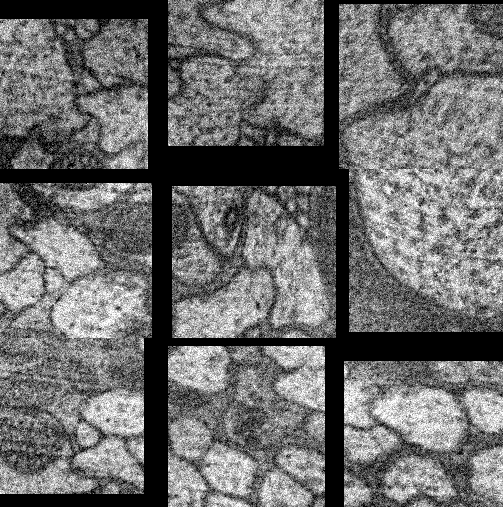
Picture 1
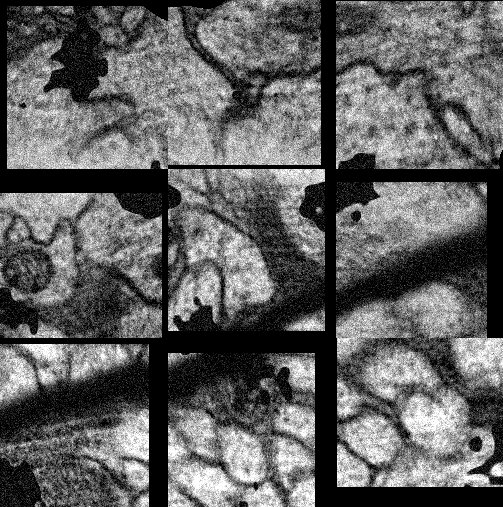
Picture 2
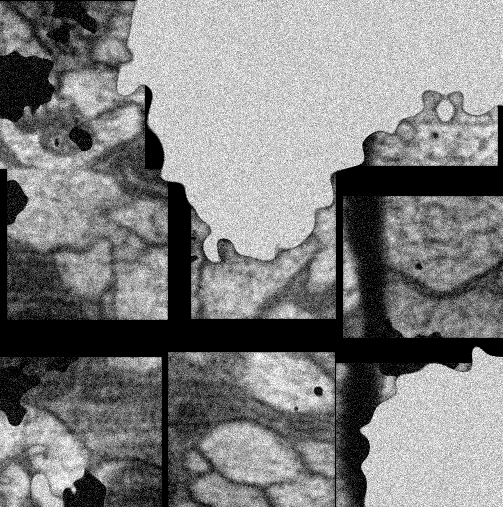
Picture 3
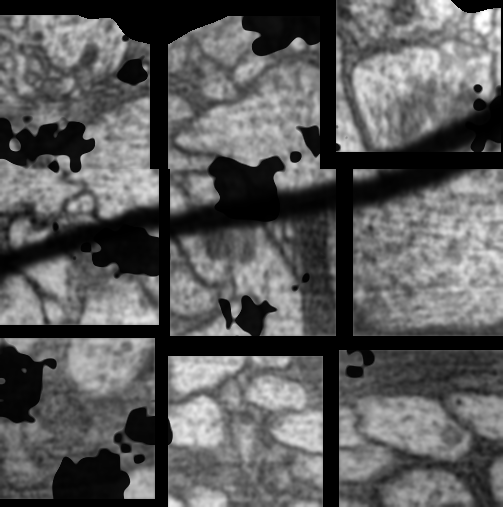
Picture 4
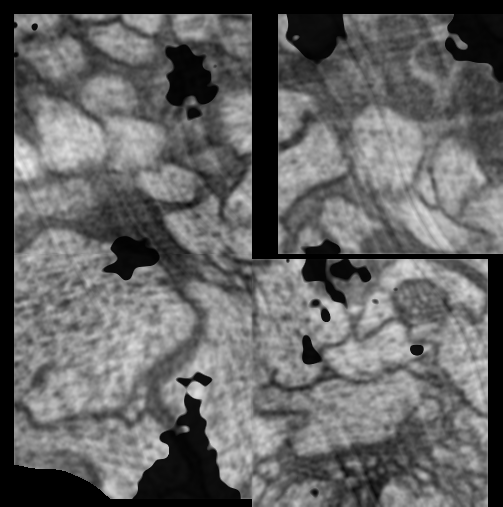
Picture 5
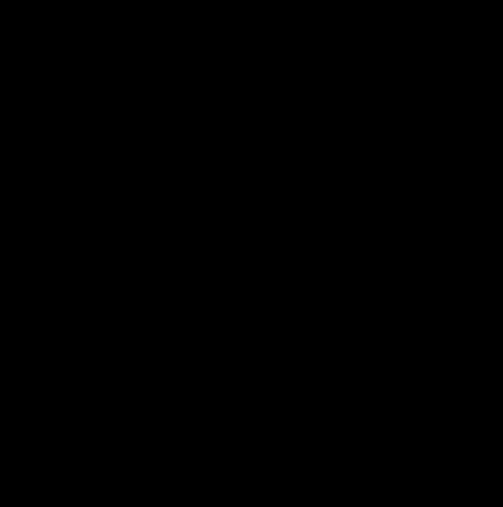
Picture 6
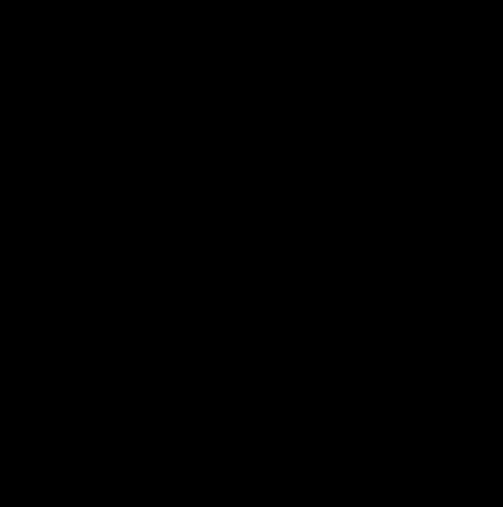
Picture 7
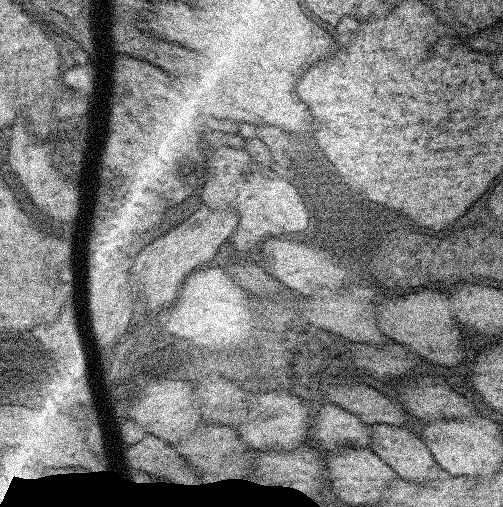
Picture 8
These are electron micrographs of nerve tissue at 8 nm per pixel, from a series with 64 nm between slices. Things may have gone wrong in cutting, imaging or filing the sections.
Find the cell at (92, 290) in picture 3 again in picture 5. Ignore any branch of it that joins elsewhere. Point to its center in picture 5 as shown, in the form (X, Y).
(453, 173)

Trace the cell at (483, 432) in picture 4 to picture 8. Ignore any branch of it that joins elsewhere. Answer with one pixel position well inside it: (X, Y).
(489, 312)

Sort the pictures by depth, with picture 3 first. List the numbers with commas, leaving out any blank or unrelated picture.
3, 8, 5, 1, 2, 4

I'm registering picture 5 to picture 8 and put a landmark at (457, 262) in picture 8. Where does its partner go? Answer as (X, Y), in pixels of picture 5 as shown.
(34, 200)

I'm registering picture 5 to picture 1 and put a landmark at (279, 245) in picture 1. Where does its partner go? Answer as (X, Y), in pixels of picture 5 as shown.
(226, 248)

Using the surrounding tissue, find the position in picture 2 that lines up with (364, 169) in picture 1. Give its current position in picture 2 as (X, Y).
(279, 194)

